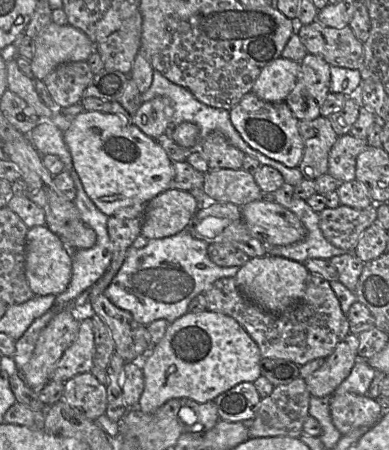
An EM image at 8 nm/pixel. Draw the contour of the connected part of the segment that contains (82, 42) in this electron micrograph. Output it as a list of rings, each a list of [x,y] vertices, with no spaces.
[[[50,22],[34,38],[32,75],[43,80],[58,65],[86,61],[95,50],[96,44],[80,29]]]

